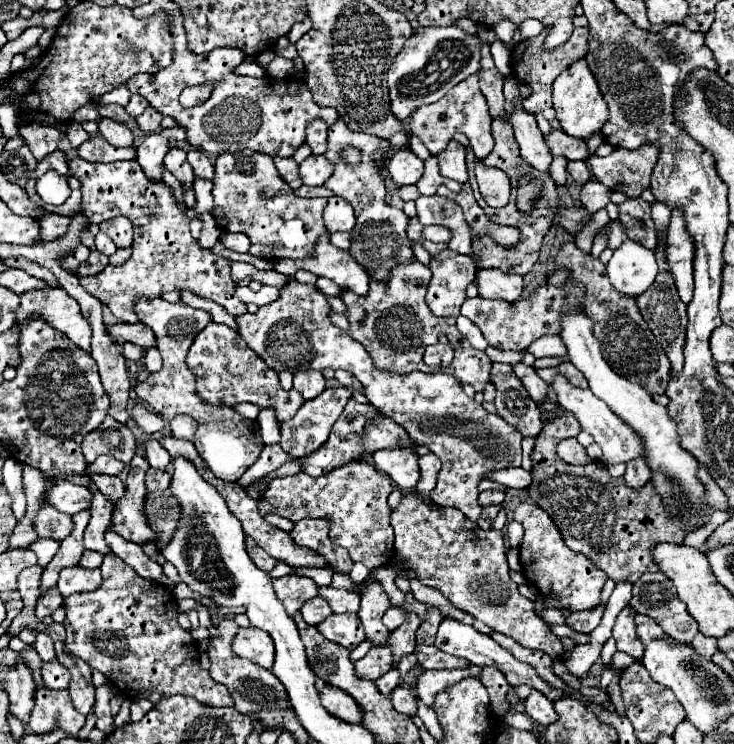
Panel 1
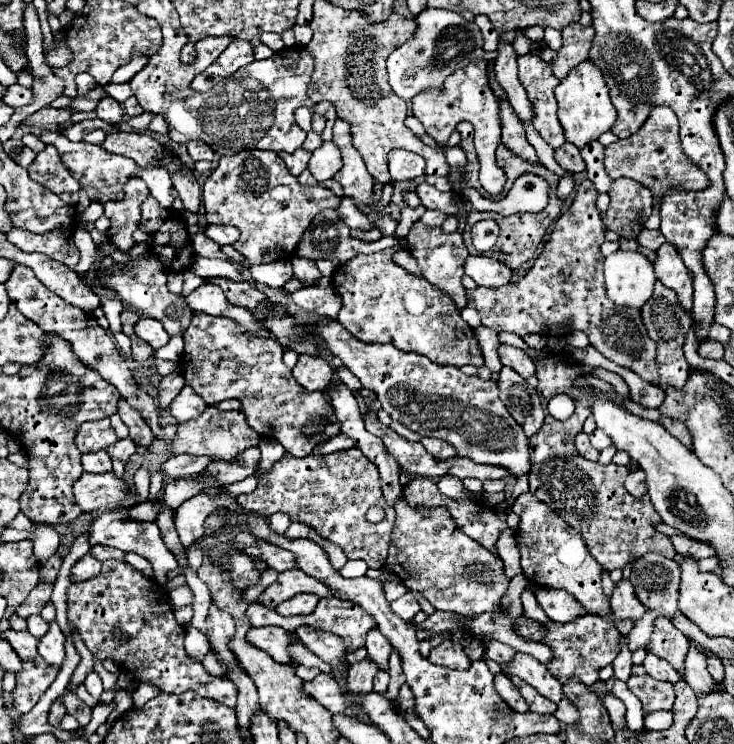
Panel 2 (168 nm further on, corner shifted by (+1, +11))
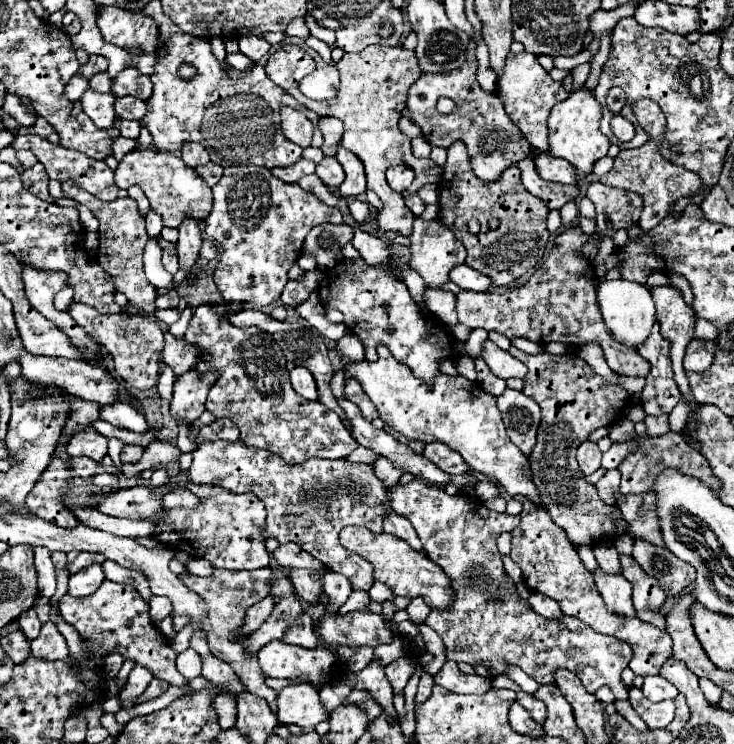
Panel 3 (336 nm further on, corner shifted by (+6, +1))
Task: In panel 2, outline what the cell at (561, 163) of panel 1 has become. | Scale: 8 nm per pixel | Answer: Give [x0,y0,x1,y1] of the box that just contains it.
[557,176,575,202]

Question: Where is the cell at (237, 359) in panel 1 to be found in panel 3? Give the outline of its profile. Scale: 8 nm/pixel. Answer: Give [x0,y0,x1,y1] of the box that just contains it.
[184,306,358,464]

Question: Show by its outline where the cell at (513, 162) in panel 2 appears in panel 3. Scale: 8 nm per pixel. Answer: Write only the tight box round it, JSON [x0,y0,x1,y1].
[438,141,550,286]

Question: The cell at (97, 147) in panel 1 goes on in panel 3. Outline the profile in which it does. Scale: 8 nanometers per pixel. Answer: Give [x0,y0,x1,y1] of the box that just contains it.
[116,150,212,226]

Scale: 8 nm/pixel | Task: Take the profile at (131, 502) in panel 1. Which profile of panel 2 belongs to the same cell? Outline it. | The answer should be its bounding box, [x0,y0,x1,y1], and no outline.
[89,508,179,584]

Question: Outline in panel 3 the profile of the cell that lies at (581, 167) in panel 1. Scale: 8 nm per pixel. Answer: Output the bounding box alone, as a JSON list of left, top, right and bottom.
[534,154,578,184]

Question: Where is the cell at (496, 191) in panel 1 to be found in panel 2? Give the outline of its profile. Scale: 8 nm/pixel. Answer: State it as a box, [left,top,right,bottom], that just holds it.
[411,60,505,194]

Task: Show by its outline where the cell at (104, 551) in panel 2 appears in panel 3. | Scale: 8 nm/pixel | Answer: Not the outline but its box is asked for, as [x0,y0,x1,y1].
[102,560,152,600]

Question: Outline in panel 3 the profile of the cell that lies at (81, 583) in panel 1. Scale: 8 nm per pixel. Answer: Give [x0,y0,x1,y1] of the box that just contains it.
[68,564,104,596]

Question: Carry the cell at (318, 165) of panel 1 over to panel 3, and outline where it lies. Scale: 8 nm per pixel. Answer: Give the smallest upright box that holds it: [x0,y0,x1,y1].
[316,156,344,188]

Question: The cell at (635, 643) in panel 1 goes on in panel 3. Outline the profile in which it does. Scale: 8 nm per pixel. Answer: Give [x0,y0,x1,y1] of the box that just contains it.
[596,570,636,616]

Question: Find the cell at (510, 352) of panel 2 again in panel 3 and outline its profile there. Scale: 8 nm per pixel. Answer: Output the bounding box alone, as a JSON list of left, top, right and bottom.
[482,340,526,380]

